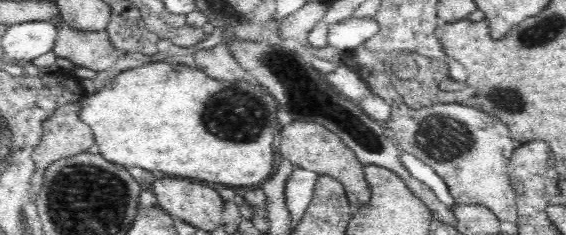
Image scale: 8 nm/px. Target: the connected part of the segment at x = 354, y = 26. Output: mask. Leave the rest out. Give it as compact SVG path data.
M346 18L332 22L328 26L329 44L350 49L352 45L372 38L379 30L375 19L368 18Z

